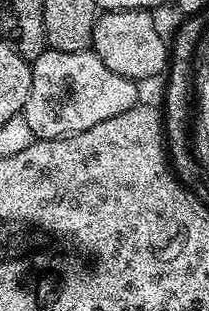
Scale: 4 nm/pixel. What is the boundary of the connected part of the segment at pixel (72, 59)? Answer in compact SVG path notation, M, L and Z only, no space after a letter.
M46 49L38 59L32 60L31 66L31 97L27 97L23 114L37 139L55 139L58 135L91 129L91 125L116 117L139 101L138 84L107 69L92 50L63 53Z

